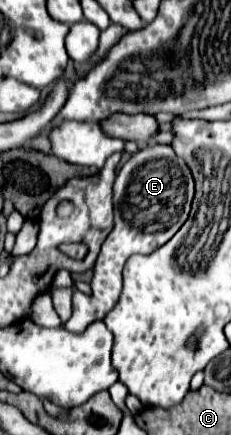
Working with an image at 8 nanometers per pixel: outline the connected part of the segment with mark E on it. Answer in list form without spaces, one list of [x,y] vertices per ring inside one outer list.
[[[155,144],[135,152],[117,172],[113,184],[113,230],[97,256],[97,266],[91,278],[91,296],[73,292],[73,314],[65,324],[71,332],[83,332],[91,322],[103,320],[119,300],[121,270],[129,256],[151,254],[163,246],[187,220],[193,200],[193,176],[185,160],[179,158],[171,146]]]

